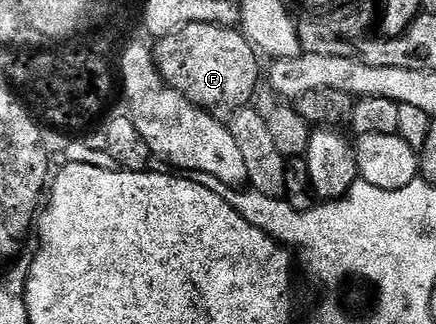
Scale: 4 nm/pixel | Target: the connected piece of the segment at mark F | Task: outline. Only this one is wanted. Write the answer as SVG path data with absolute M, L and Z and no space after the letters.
M192 23L186 27L181 27L179 30L173 32L173 34L168 35L166 39L160 40L155 47L155 62L157 65L157 72L162 75L165 82L170 83L172 87L175 88L179 93L183 93L183 97L187 97L195 106L201 107L207 112L208 115L213 115L217 119L222 121L232 120L233 116L239 111L246 110L250 106L249 103L253 99L253 94L257 91L257 82L262 82L263 79L263 67L257 64L257 59L259 60L258 52L255 50L252 43L245 38L244 34L240 30L231 27L220 27L219 25L211 25L210 23Z

